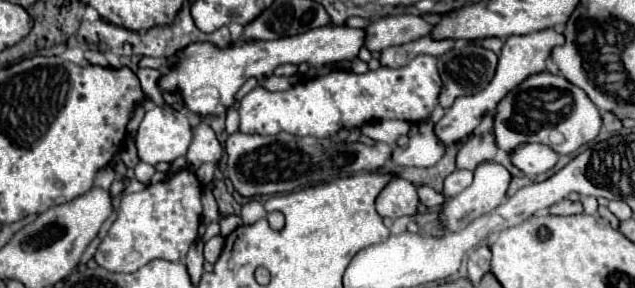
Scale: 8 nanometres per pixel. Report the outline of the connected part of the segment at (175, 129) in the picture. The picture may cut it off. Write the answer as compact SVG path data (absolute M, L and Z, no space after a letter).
M147 107L135 135L135 145L141 161L149 165L157 165L161 161L171 163L187 153L191 145L191 127L185 115L171 107Z

